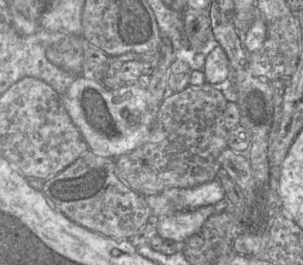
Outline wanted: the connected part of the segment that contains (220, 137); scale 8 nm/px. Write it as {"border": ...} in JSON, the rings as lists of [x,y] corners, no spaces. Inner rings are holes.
{"border":[[[206,82],[201,86],[188,85],[177,93],[168,93],[158,108],[154,126],[146,142],[115,159],[118,178],[142,196],[161,194],[171,188],[193,188],[217,180],[222,171],[219,156],[228,148],[228,131],[223,123],[227,102],[221,91]]]}

